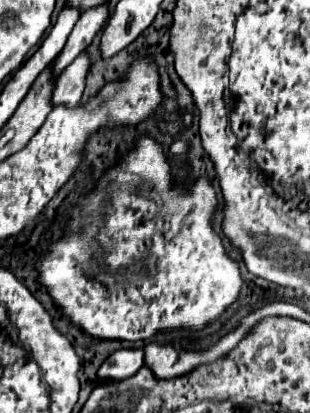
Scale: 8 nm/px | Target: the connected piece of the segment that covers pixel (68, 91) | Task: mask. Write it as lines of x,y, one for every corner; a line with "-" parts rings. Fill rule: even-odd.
83,51
65,71
59,75
55,83
55,105
67,105
75,107
81,101
81,95
85,91
85,81
91,69
91,59

